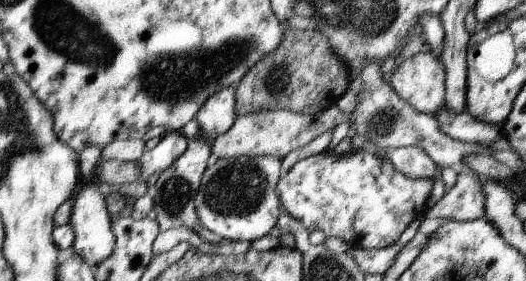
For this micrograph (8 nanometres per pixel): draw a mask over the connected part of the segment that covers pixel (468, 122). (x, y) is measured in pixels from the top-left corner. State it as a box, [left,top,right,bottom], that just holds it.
[436,104,504,142]

